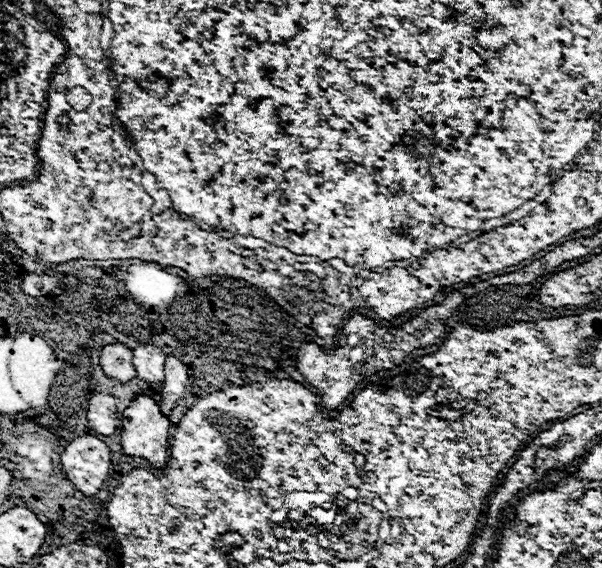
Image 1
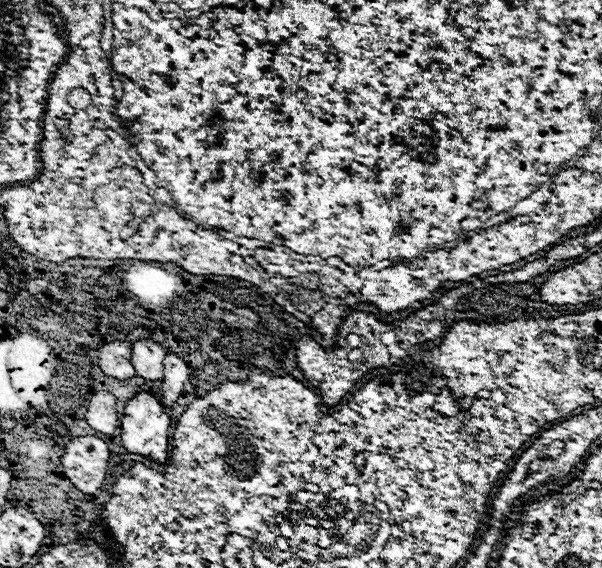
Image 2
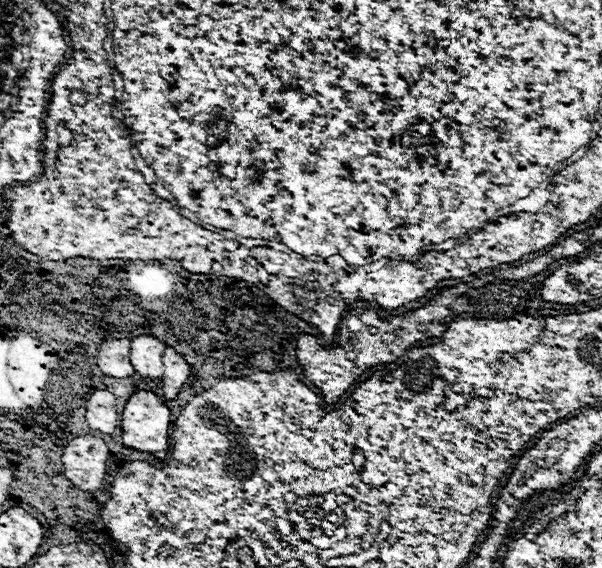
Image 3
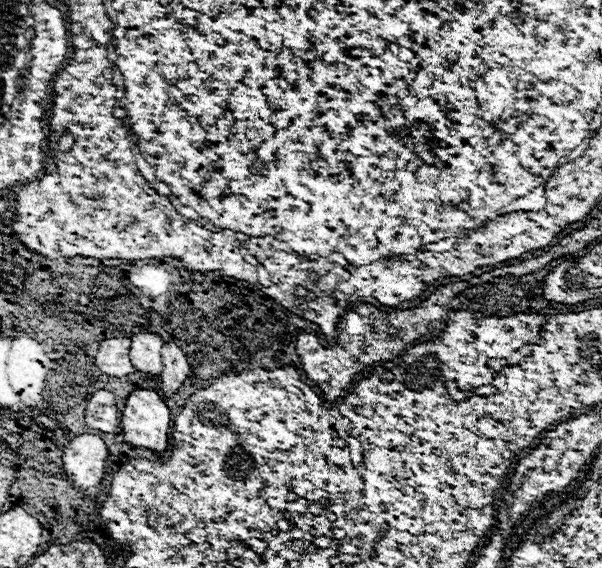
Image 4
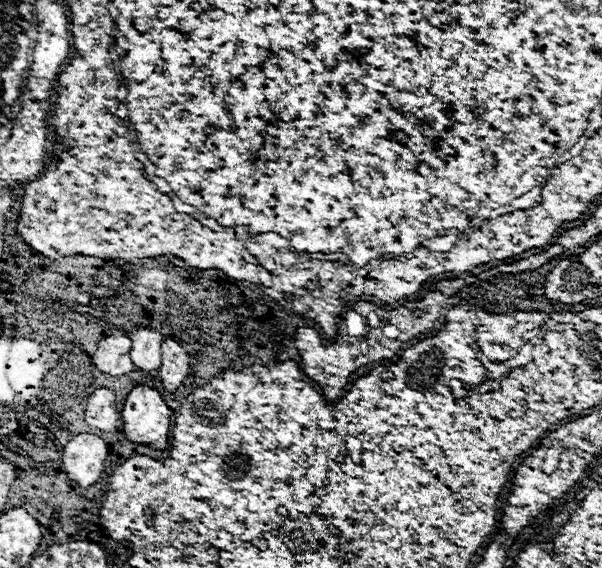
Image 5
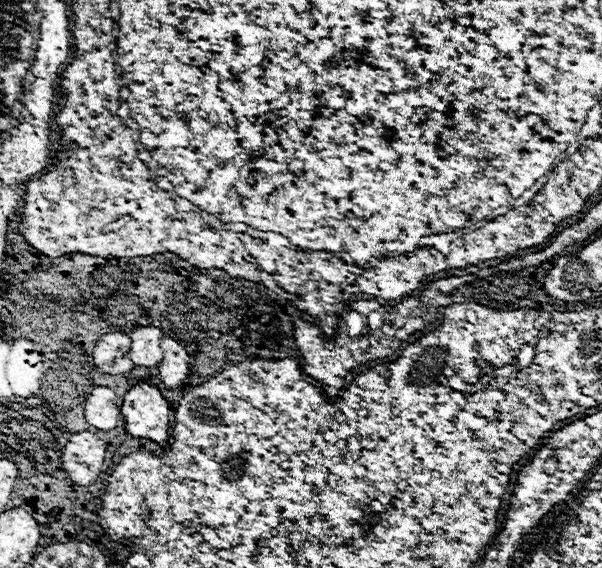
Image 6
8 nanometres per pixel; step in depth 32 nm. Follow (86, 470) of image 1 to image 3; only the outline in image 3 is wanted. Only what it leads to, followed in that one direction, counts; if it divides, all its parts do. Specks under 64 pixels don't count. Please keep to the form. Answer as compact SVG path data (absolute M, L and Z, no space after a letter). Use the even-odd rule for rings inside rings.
M76 436L62 456L66 478L82 492L94 492L100 488L106 476L106 462L110 450L104 440L96 436Z

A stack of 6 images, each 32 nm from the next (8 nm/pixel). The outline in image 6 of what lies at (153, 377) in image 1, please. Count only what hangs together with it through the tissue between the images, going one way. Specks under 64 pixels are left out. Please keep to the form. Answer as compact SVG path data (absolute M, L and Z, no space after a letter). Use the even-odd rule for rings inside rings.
M142 326L130 332L130 358L136 366L144 368L154 368L162 360L162 350L160 350L160 340L162 332L154 326Z

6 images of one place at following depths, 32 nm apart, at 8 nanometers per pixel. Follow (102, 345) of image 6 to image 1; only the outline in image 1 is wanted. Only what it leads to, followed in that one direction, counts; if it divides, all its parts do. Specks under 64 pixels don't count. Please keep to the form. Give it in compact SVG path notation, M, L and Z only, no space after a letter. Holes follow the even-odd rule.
M120 342L102 348L100 366L108 378L114 378L122 384L136 378L136 370L132 366L132 350Z

